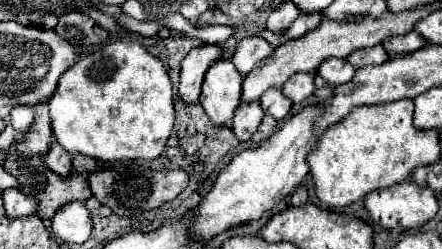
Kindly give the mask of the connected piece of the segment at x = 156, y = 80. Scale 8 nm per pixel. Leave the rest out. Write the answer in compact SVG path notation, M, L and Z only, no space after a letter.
M115 40L103 48L81 56L61 78L53 98L49 100L49 114L57 142L69 154L83 154L101 162L115 160L153 160L163 150L173 130L173 86L165 66L151 56L143 44L135 40Z

